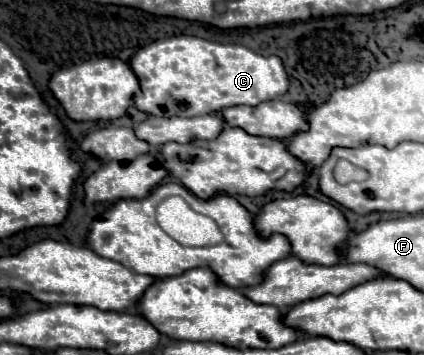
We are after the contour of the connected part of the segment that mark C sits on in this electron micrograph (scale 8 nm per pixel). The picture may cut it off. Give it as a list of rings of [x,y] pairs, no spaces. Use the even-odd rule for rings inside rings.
[[[187,35],[153,41],[151,45],[139,49],[131,57],[129,67],[133,69],[141,85],[141,95],[137,97],[135,107],[155,117],[175,117],[175,115],[197,117],[197,115],[219,113],[221,109],[231,107],[231,105],[259,105],[263,101],[271,101],[285,95],[289,89],[289,79],[279,57],[275,55],[263,57],[243,45],[233,45],[233,43],[221,45],[221,43],[201,39],[201,37],[187,37]]]

